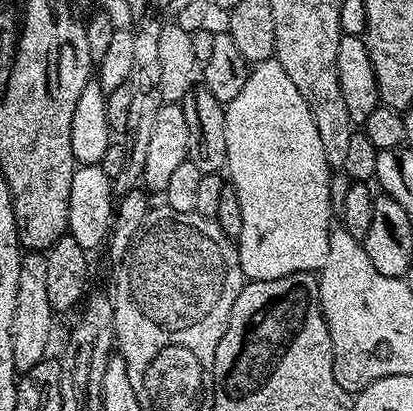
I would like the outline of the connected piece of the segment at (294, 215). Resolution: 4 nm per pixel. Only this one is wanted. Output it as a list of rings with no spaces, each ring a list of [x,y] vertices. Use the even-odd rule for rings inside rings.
[[[276,57],[256,63],[250,69],[247,84],[243,84],[243,92],[239,92],[239,96],[235,96],[235,100],[231,100],[225,106],[225,123],[227,124],[227,160],[225,161],[227,178],[231,183],[232,190],[237,193],[239,208],[243,211],[243,232],[239,232],[235,241],[239,252],[239,264],[243,268],[246,279],[250,282],[258,282],[259,280],[279,280],[279,276],[320,272],[323,264],[327,264],[327,248],[331,229],[329,221],[334,221],[335,218],[331,204],[331,188],[329,187],[331,167],[327,156],[323,156],[323,144],[319,140],[319,128],[315,128],[311,108],[307,108],[307,100],[303,100],[303,96],[299,96],[299,88],[295,88],[291,76],[287,76],[283,64],[279,64]]]

